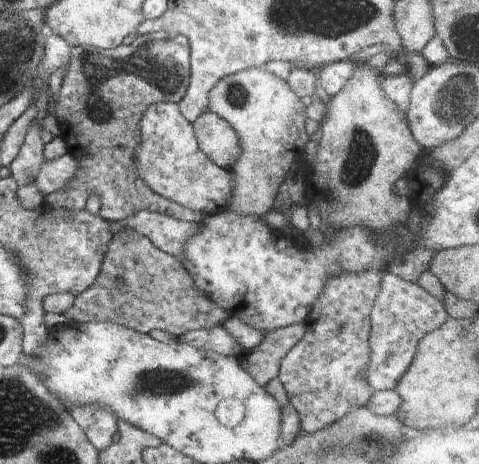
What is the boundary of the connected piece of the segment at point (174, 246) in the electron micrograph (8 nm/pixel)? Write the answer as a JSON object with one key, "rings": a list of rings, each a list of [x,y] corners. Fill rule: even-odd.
{"rings":[[[139,211],[132,217],[109,224],[114,235],[123,229],[136,230],[149,238],[157,248],[173,256],[181,254],[181,248],[187,240],[185,236],[193,234],[195,230],[195,224],[191,222],[177,222],[175,218],[169,218],[169,215],[153,211]]]}

